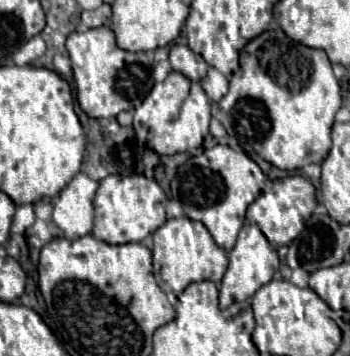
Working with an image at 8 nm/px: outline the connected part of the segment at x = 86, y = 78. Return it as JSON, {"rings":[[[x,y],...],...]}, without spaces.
{"rings":[[[102,25],[96,29],[88,29],[84,33],[70,33],[66,39],[66,49],[70,53],[74,81],[76,81],[76,97],[80,109],[96,119],[116,117],[120,111],[138,107],[148,91],[154,85],[152,79],[152,61],[144,51],[130,53],[116,45],[116,37],[110,27]]]}

